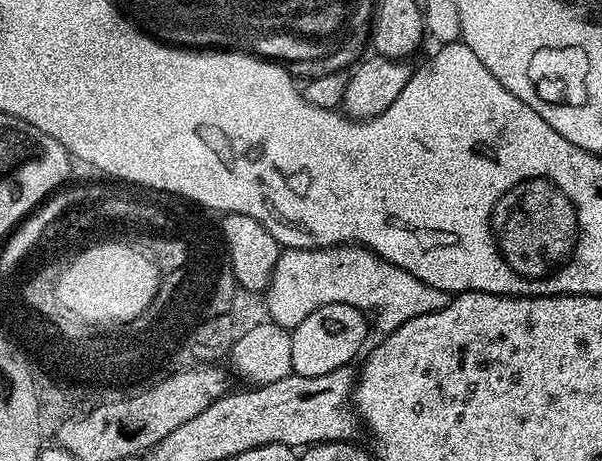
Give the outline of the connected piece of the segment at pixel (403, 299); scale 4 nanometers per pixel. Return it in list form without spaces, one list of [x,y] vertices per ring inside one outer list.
[[[340,244],[313,250],[284,249],[273,268],[273,273],[274,286],[265,297],[267,312],[276,326],[283,326],[289,332],[294,330],[297,324],[301,324],[301,320],[305,320],[309,312],[317,312],[317,308],[325,304],[349,304],[370,315],[374,329],[376,326],[377,329],[383,330],[382,332],[390,332],[401,328],[401,324],[417,316],[425,316],[429,312],[445,308],[449,301],[448,291],[433,288],[433,284],[425,284],[425,280],[413,276],[405,268],[386,262],[380,254],[374,254],[372,250],[358,244]]]

